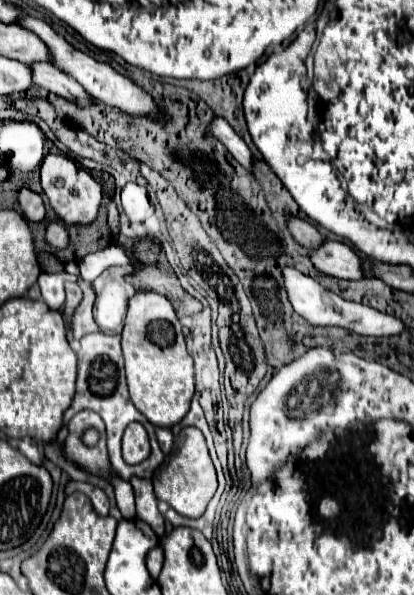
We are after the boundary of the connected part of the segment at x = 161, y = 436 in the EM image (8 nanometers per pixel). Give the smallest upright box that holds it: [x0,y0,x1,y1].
[157,428,173,454]

